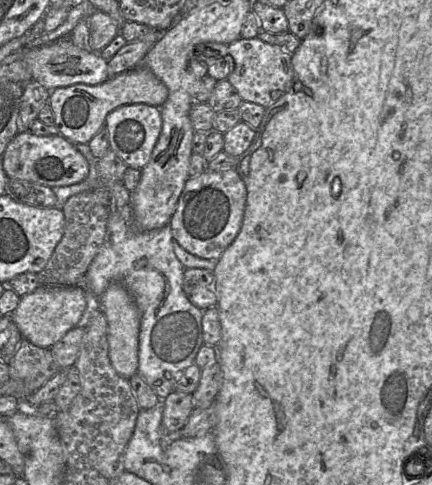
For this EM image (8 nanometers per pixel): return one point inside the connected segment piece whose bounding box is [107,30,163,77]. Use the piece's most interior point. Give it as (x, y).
(131, 55)

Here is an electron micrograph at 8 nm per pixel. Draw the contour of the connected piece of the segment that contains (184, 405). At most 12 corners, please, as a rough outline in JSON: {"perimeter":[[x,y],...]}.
{"perimeter":[[173,391],[163,404],[164,433],[180,431],[194,409],[192,394]]}

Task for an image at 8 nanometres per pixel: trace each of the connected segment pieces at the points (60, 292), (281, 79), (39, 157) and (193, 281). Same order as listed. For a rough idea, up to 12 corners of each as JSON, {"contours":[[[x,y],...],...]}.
{"contours":[[[39,285],[11,317],[23,338],[51,348],[77,326],[83,286]],[[258,37],[229,44],[227,80],[267,108],[290,89],[292,54]],[[17,133],[2,161],[10,179],[79,183],[86,158],[60,134]],[[185,268],[183,290],[202,311],[216,306],[213,272]]]}

